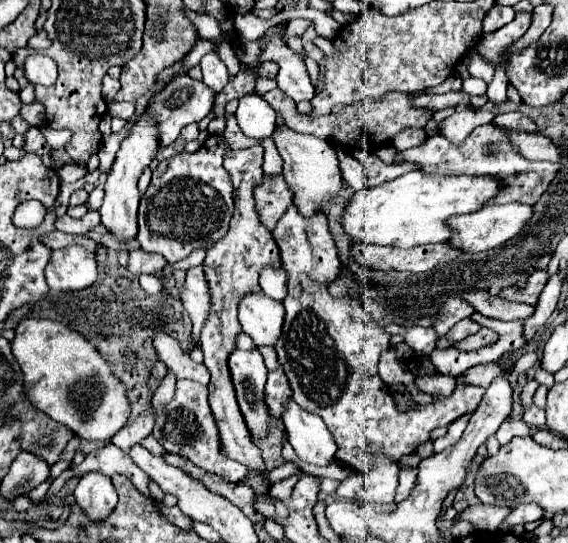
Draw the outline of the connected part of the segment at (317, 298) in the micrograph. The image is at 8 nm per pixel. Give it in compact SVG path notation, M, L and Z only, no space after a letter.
M291 206L283 218L279 220L279 226L273 230L275 242L279 242L283 268L287 272L287 296L283 300L285 306L285 324L283 334L275 346L279 364L283 366L289 386L293 390L295 402L303 406L305 410L311 410L313 414L321 416L327 424L335 444L337 454L335 458L343 464L349 464L355 470L371 470L373 460L383 454L391 460L399 460L407 454L413 454L417 446L425 444L429 440L429 432L439 426L447 426L461 414L467 414L477 408L479 398L483 396L481 386L465 386L457 384L451 396L431 394L431 404L415 404L415 408L401 410L395 402L391 388L383 384L383 380L377 376L377 362L383 352L389 350L391 336L385 332L385 328L369 318L361 302L351 300L335 300L327 292L329 280L337 278L339 274L339 260L337 260L337 248L333 242L333 236L327 228L327 218L323 214L315 214L313 218L305 220L295 206Z

